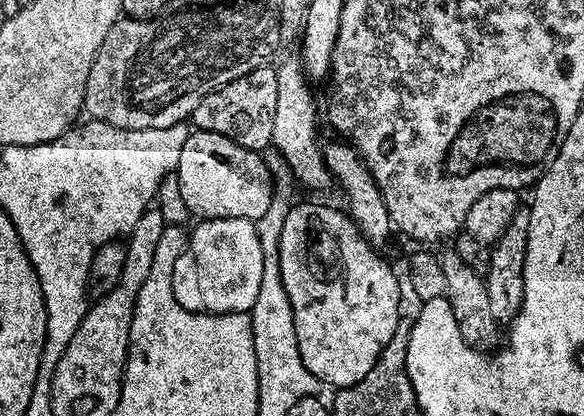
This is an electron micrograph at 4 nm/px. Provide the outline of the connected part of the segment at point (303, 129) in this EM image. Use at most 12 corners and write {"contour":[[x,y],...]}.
{"contour":[[303,68],[276,69],[271,144],[303,188],[334,178],[316,142],[316,101]]}

